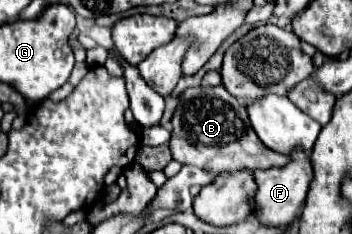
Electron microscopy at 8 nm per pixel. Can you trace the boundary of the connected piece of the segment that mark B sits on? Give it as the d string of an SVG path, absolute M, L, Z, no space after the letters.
M223 85L219 87L191 87L179 95L179 105L171 117L171 139L169 151L175 161L183 165L197 165L207 171L243 171L243 169L261 169L261 167L283 167L289 163L289 155L275 155L275 151L267 151L259 139L255 139L255 131L251 131L251 121L247 117L247 109L225 91Z

